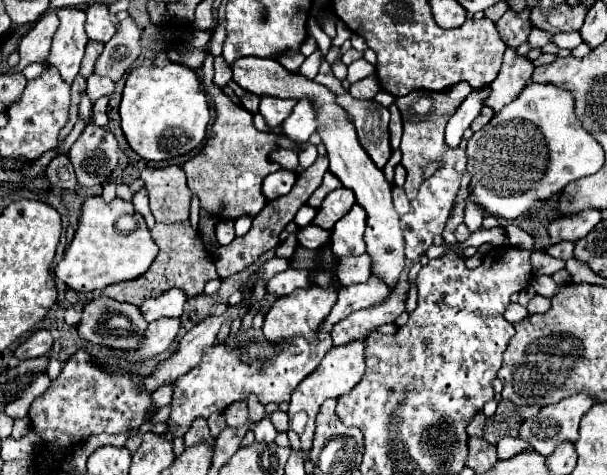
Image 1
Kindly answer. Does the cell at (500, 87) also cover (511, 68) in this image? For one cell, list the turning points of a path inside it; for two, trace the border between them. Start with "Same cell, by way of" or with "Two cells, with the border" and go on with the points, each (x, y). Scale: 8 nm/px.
Same cell, by way of (505, 77)

